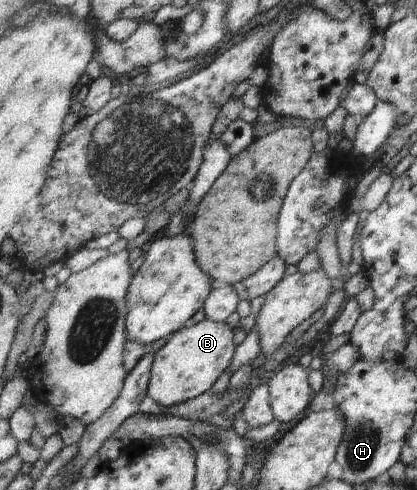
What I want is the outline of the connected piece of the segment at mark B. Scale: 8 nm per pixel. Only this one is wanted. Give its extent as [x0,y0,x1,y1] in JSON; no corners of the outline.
[148,318,238,409]

